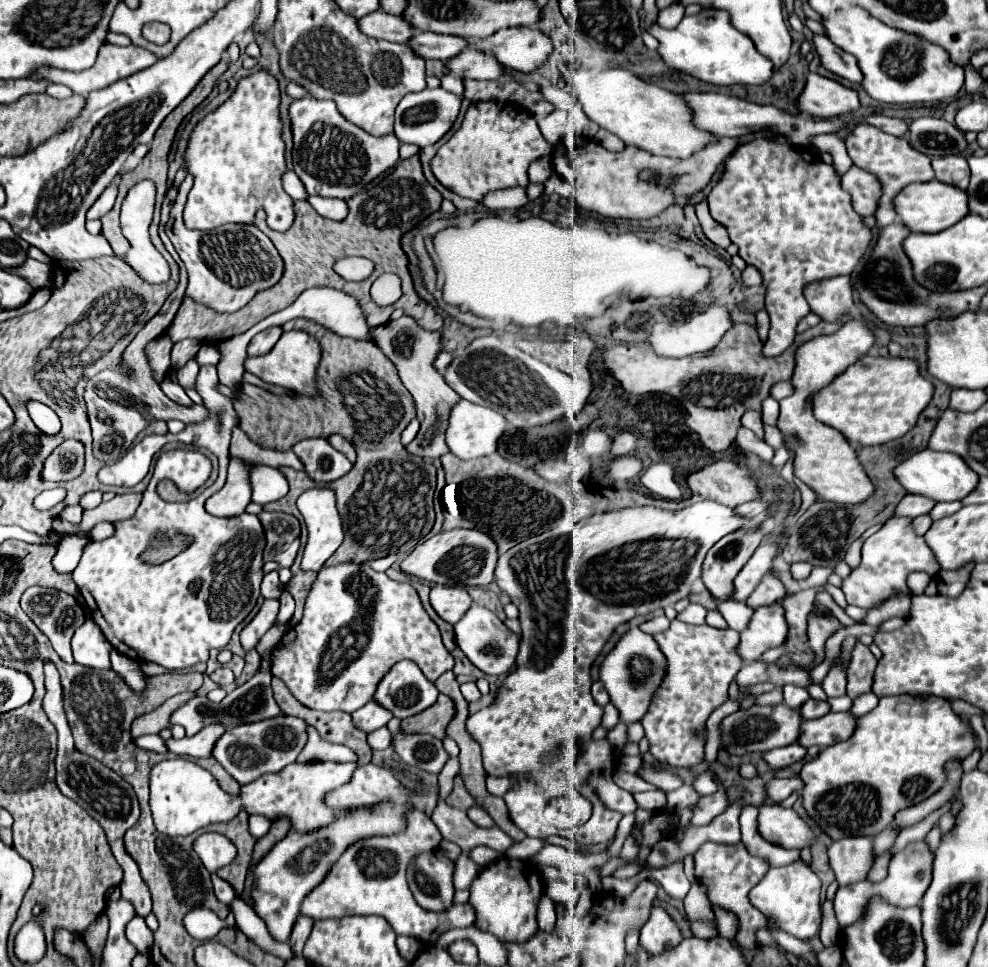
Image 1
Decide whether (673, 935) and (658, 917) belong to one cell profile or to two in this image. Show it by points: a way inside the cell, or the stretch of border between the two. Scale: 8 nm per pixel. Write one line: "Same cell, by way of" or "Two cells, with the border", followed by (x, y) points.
Same cell, by way of (660, 928)

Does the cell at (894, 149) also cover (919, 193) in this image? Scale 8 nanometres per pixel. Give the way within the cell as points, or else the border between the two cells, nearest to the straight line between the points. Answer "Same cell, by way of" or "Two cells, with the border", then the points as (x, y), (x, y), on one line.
Two cells, with the border (898, 221), (897, 212), (893, 208), (893, 198), (906, 185), (930, 182), (935, 179)

